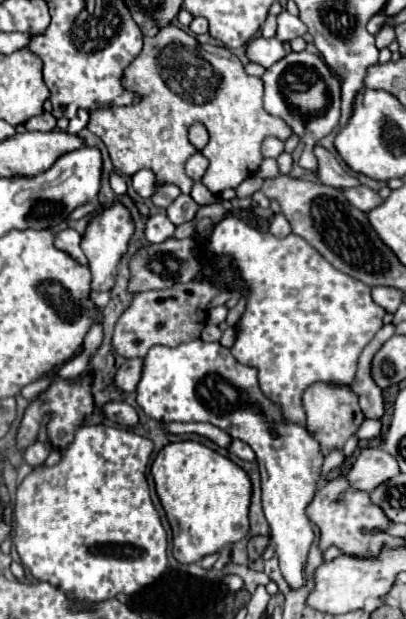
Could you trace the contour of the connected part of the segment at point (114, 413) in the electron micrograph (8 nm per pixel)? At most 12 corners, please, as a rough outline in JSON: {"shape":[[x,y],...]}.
{"shape":[[110,403],[104,413],[122,427],[136,427],[136,409],[128,403]]}

